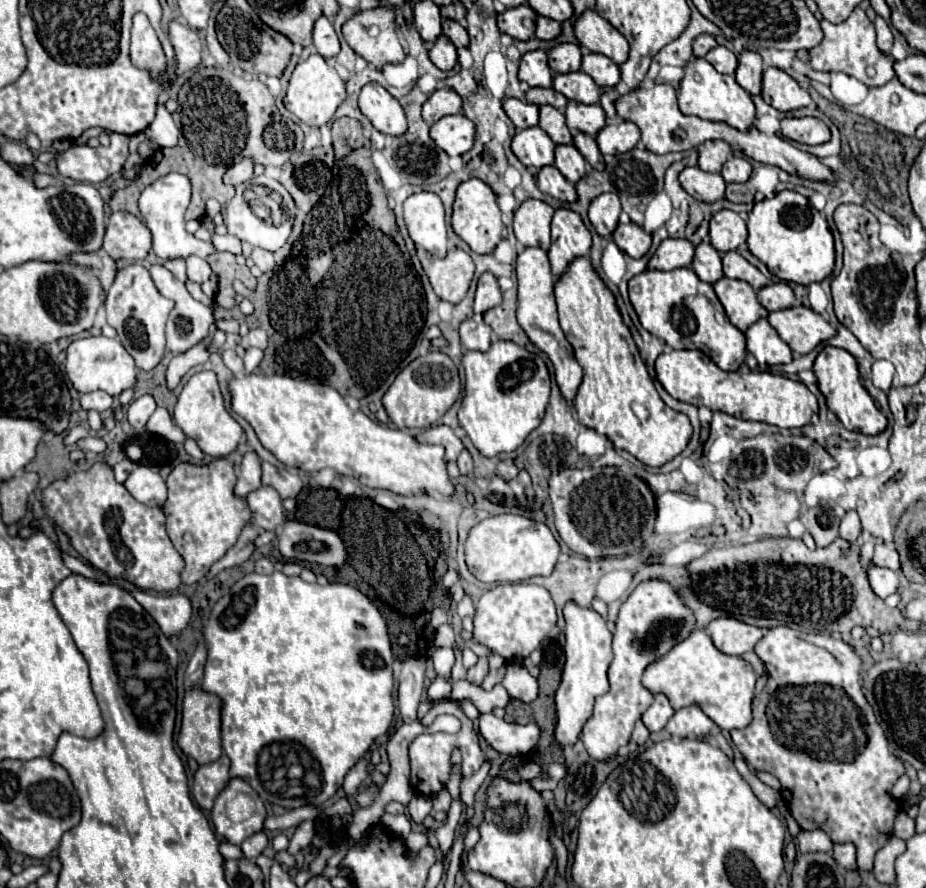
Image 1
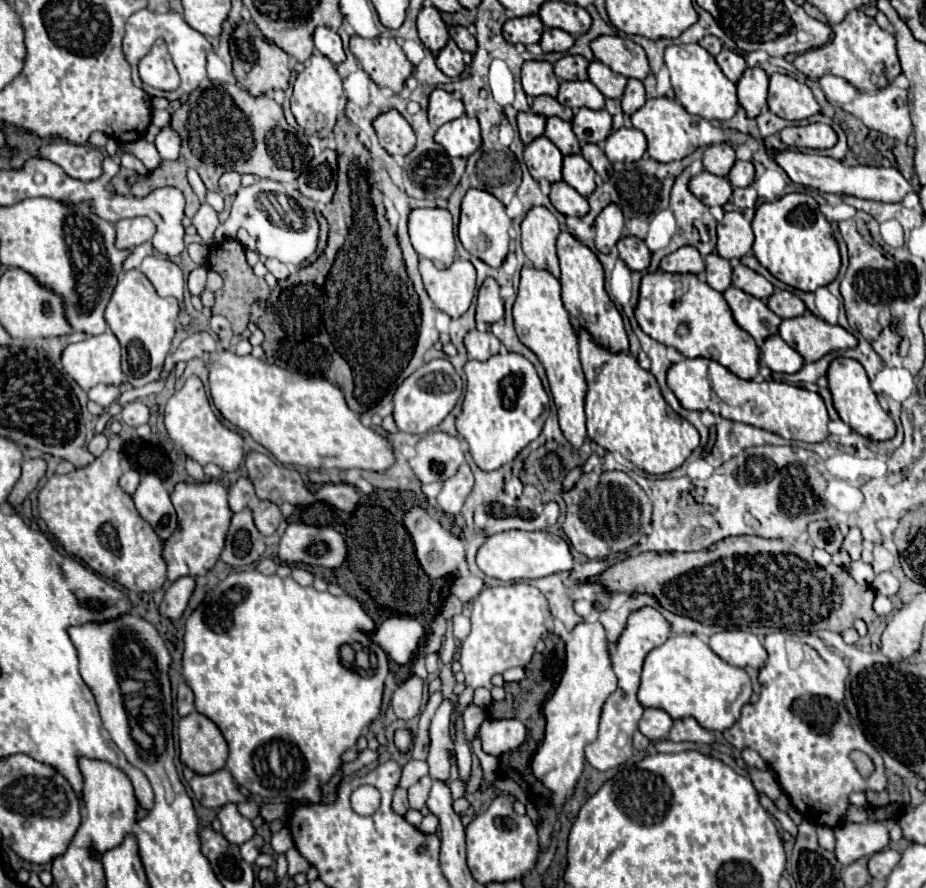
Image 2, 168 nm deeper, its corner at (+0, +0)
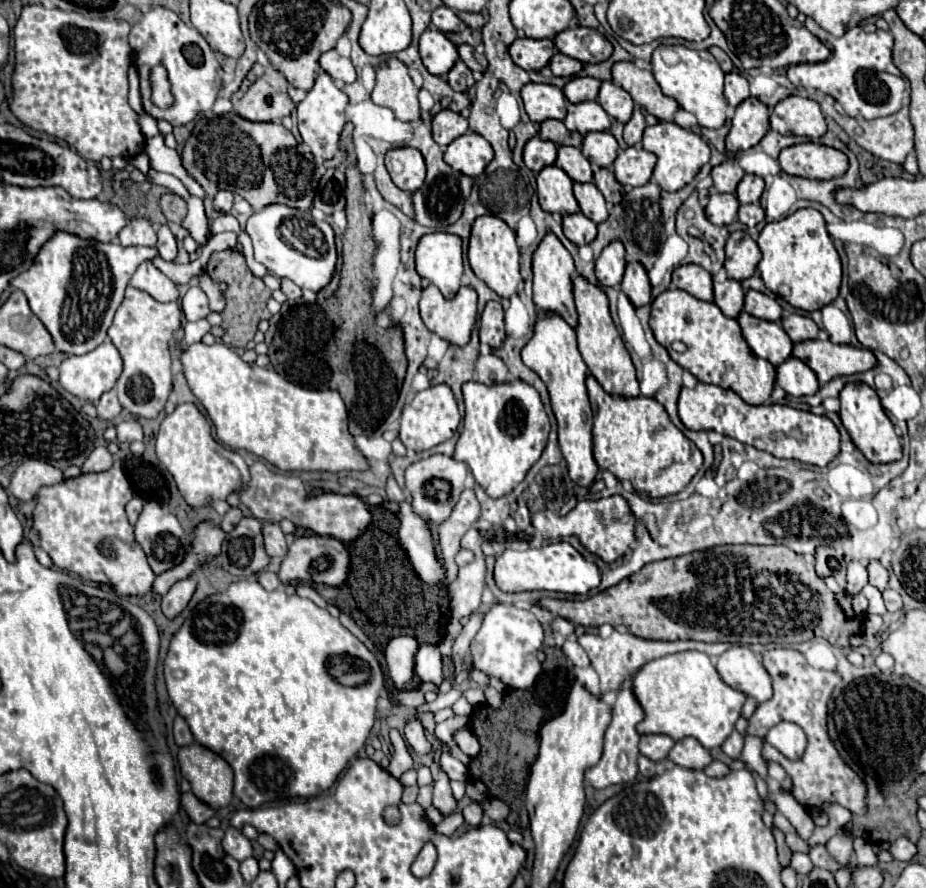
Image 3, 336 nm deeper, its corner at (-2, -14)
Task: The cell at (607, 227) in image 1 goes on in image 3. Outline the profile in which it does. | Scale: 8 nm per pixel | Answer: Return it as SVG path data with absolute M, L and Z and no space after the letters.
M612 242L596 260L596 278L602 286L618 286L624 278L624 268L624 246L620 242Z

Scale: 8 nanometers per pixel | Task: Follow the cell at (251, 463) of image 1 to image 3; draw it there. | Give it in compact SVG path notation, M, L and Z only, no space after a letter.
M230 508L230 510L224 514L224 518L222 518L222 522L220 522L220 528L222 528L224 532L230 532L230 530L234 530L234 528L238 526L240 520L242 520L242 512L240 512L238 508Z

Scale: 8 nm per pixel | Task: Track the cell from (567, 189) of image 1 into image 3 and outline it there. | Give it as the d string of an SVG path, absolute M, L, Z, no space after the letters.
M582 212L564 216L564 236L576 246L590 244L596 238L596 224L588 220Z

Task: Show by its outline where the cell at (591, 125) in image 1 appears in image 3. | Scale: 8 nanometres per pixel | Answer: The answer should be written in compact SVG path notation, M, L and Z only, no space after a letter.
M590 132L582 144L584 156L598 168L608 168L618 156L618 142L610 132Z

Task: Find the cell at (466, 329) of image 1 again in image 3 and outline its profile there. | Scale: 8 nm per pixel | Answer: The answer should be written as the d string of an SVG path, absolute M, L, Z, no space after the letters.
M488 354L488 356L480 356L478 362L476 362L476 376L474 380L482 382L482 384L496 384L496 382L506 382L508 378L508 368L504 366L504 362L494 356L494 354Z

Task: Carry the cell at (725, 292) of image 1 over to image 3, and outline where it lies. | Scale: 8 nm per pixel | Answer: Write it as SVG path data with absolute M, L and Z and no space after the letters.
M746 312L740 314L738 322L742 328L744 340L748 342L748 346L756 356L772 362L774 366L780 366L780 362L786 362L792 356L794 344L780 324L754 318Z

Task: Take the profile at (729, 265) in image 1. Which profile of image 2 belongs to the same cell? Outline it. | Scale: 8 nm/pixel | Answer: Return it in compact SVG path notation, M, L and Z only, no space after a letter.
M742 262L734 266L734 276L732 276L732 286L756 296L756 298L768 298L774 290L774 286L760 274L756 274L754 270L750 270L748 266L744 266Z

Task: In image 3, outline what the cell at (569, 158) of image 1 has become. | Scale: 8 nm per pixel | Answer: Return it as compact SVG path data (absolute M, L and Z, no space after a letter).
M592 182L574 184L574 196L580 204L582 214L588 216L592 222L600 224L600 222L604 222L604 218L608 218L608 208L606 208L604 196L600 194L600 190L596 190L596 186Z

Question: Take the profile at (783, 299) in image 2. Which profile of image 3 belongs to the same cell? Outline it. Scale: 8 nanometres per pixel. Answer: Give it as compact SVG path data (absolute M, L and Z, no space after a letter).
M792 314L788 318L782 318L782 326L784 326L786 334L792 338L794 344L804 342L804 340L814 340L818 336L818 326L808 316Z

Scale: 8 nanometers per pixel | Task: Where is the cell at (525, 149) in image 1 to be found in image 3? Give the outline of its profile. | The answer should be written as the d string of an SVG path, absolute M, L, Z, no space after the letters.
M548 166L538 174L538 198L544 212L570 216L580 212L580 206L572 194L572 180L558 166Z

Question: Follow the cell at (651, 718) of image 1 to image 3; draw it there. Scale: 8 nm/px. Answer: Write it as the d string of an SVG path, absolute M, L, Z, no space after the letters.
M646 734L640 738L640 754L646 756L652 762L658 762L668 756L670 748L674 746L674 740L664 734Z

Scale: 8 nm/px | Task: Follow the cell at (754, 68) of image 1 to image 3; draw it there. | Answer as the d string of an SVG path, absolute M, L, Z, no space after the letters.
M746 98L734 112L732 128L726 136L726 150L740 152L756 146L768 130L770 110L758 98Z

